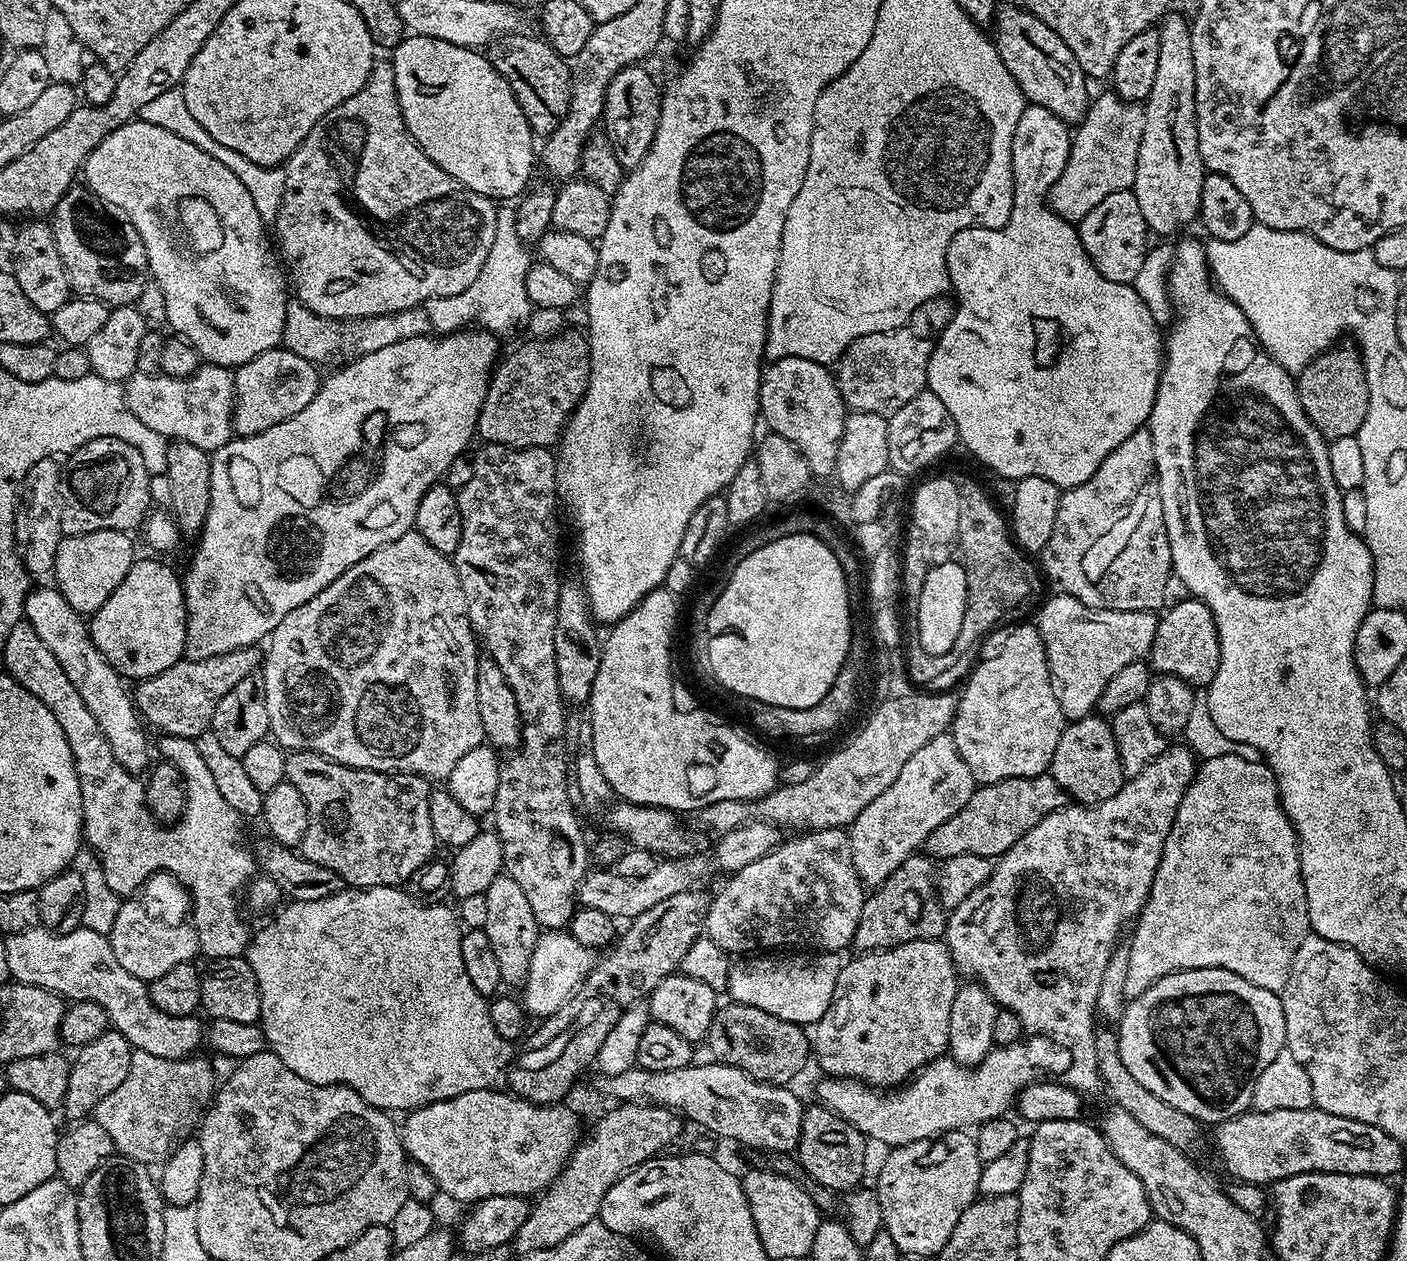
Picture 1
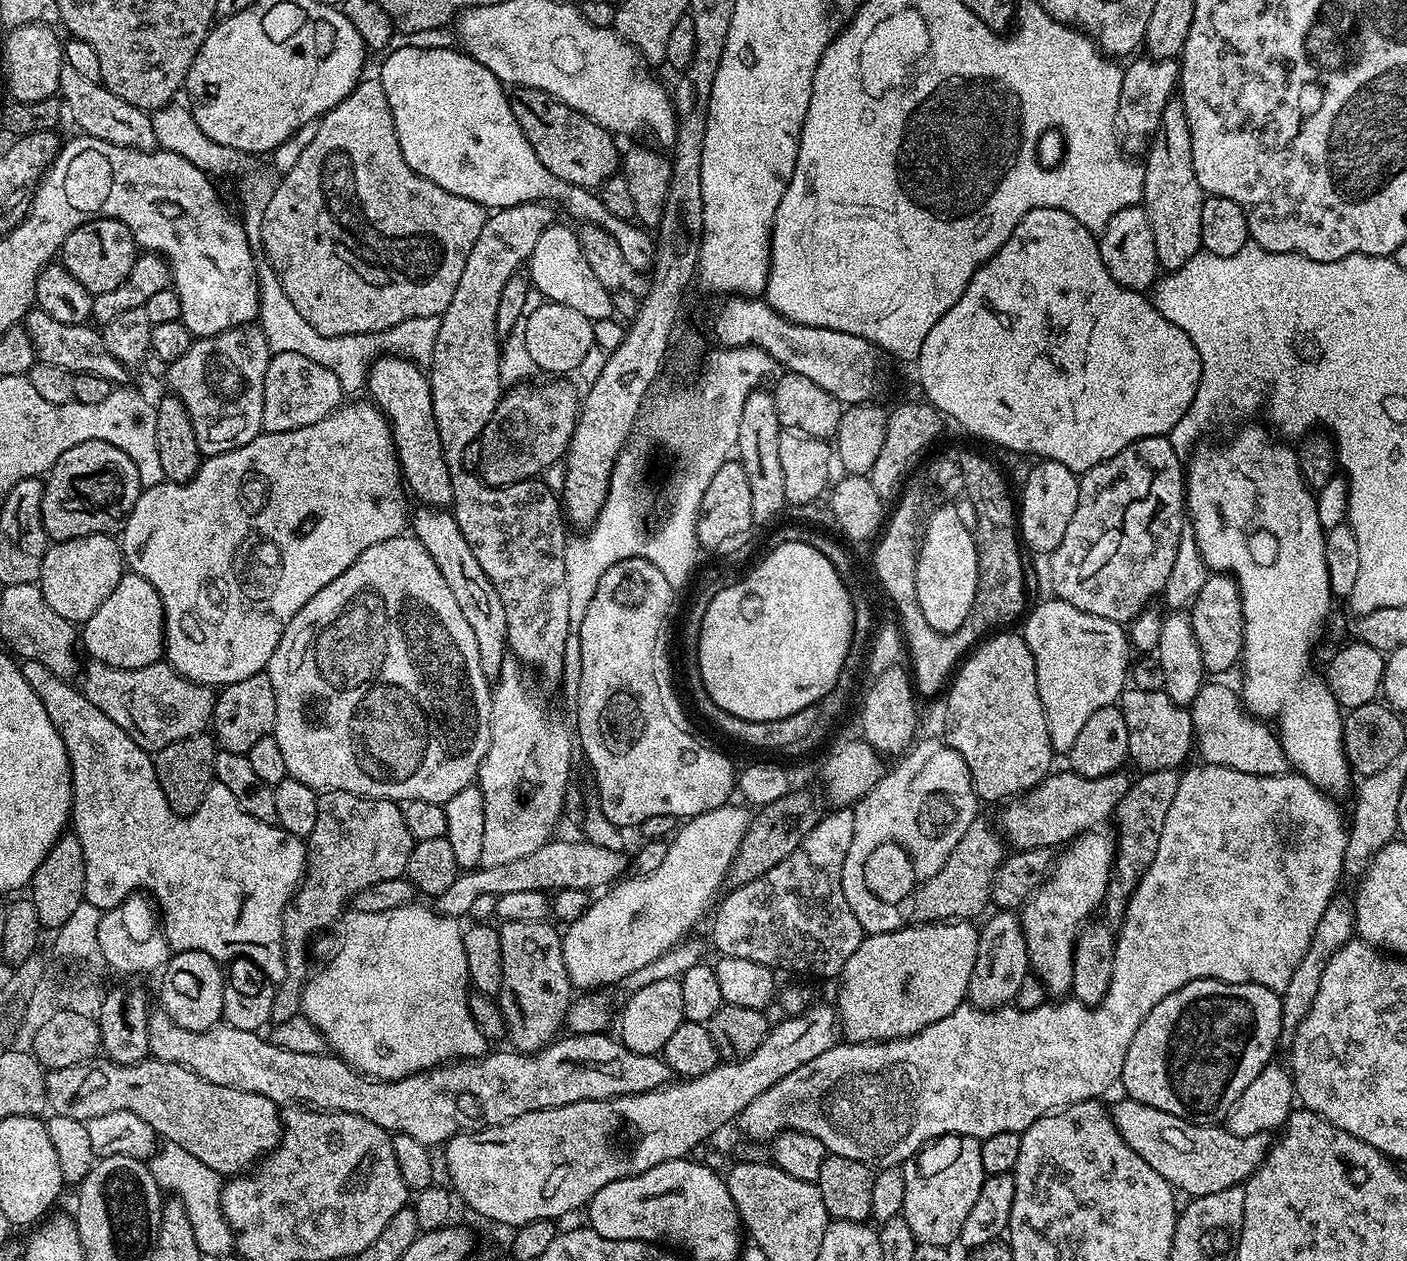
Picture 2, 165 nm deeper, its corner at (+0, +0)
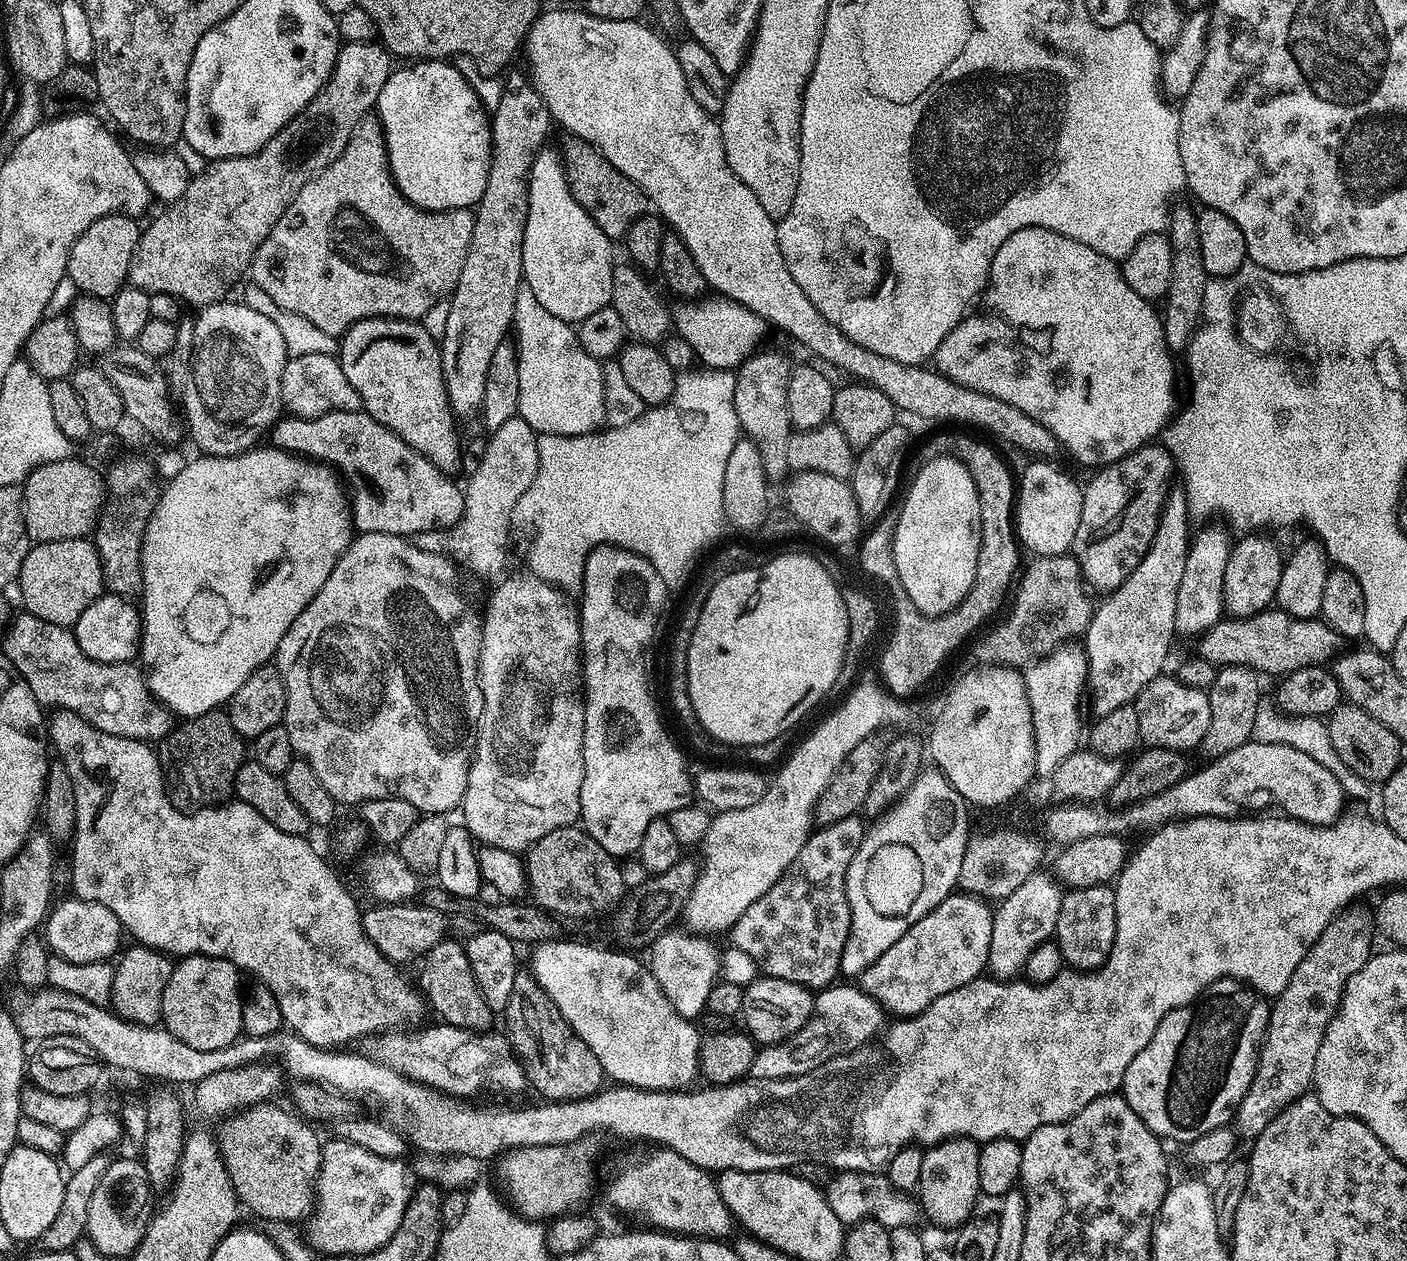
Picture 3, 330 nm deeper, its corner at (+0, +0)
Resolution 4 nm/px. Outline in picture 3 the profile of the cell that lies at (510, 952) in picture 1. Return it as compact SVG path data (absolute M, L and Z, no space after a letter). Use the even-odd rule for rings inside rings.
M517 971L514 990L510 990L510 1002L502 1019L508 1023L508 1042L524 1067L527 1083L531 1087L533 1084L545 1101L585 1100L605 1087L604 1068L598 1058L594 1058L594 1050L572 1033L572 1027L562 1018L558 1006L554 1006L546 990L527 971Z

